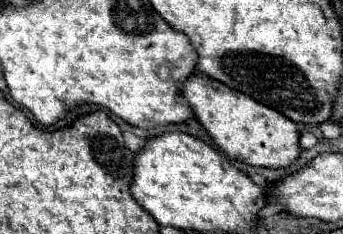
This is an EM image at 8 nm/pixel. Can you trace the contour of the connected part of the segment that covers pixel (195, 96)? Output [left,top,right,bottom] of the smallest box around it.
[183,74,301,168]

